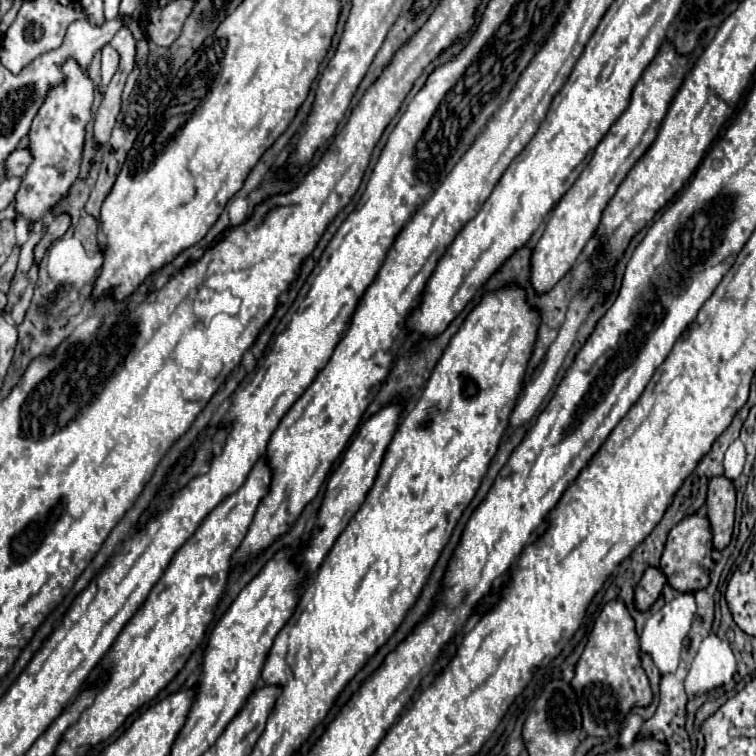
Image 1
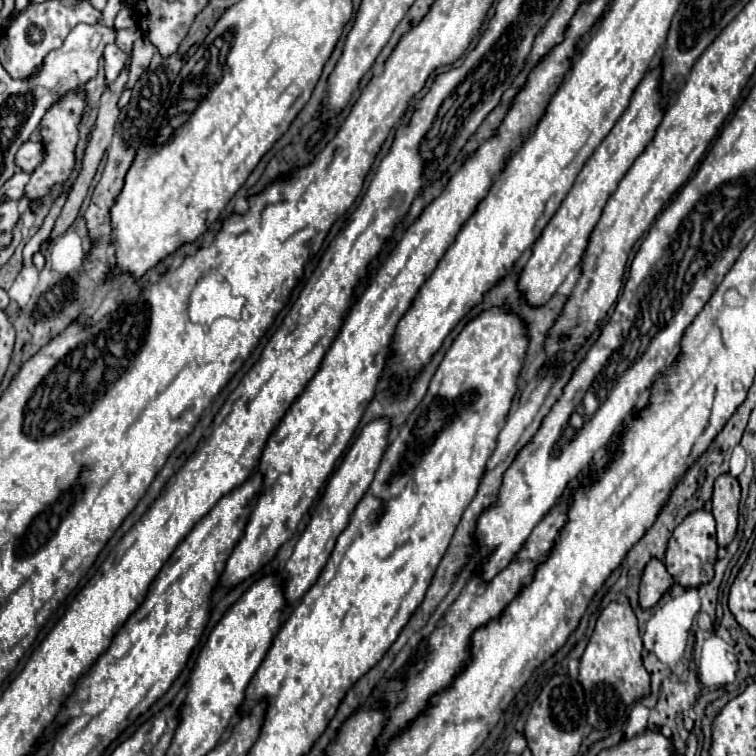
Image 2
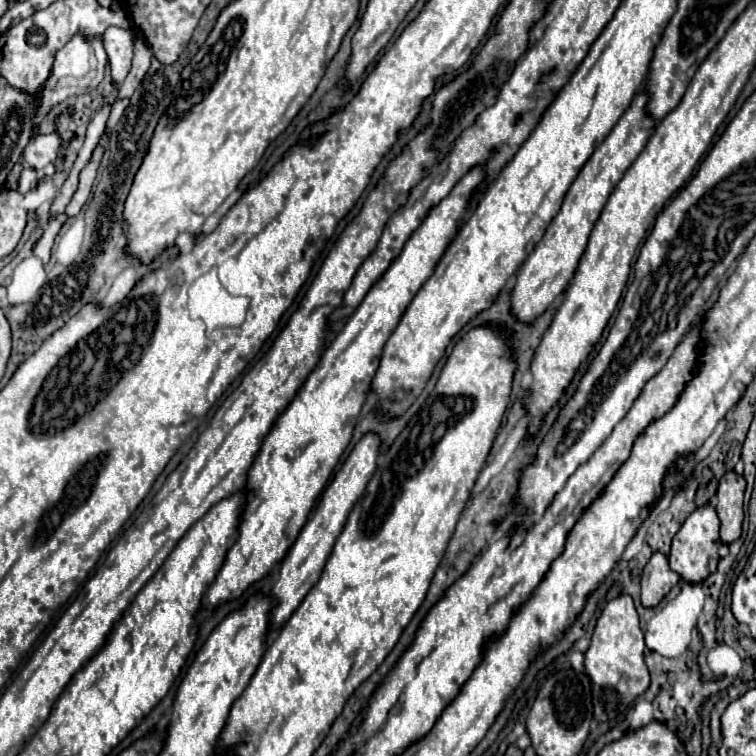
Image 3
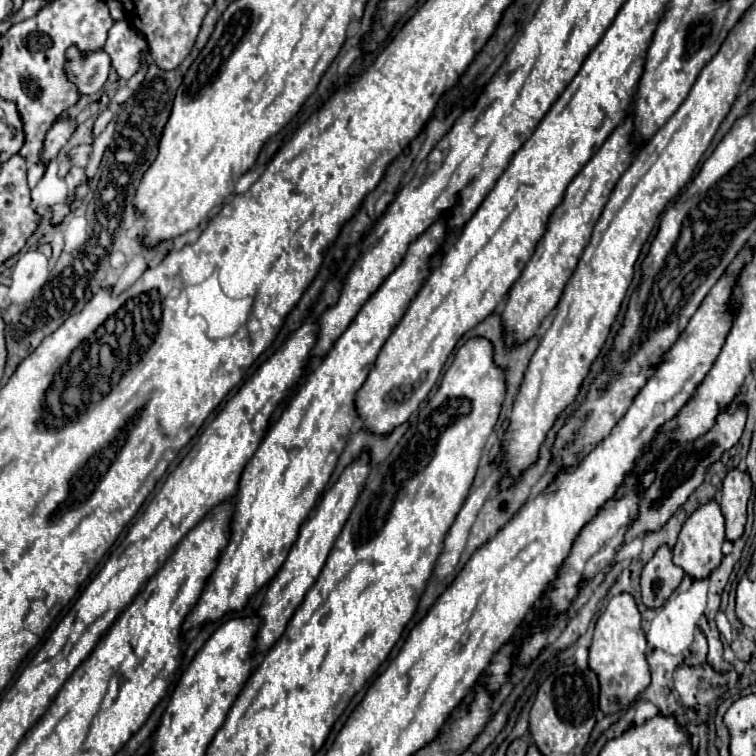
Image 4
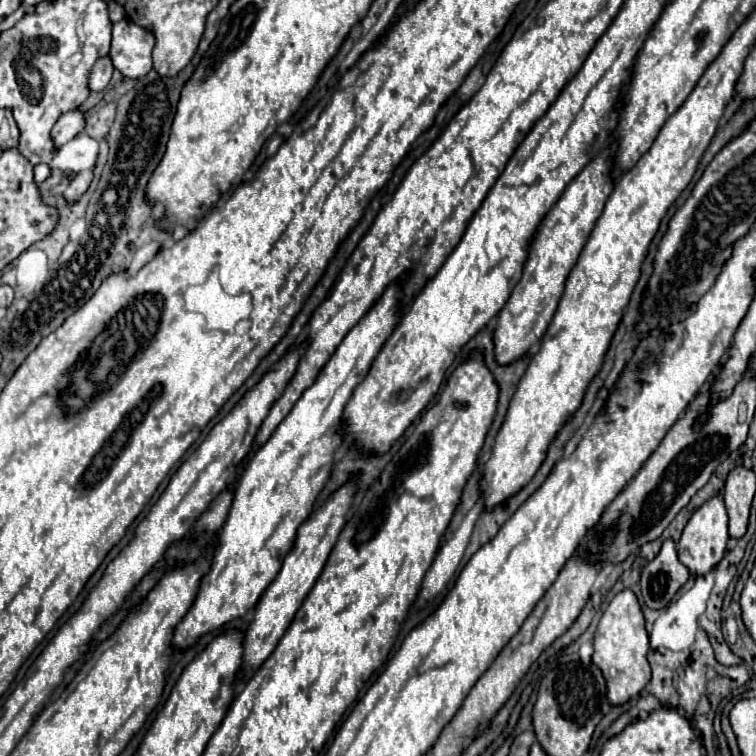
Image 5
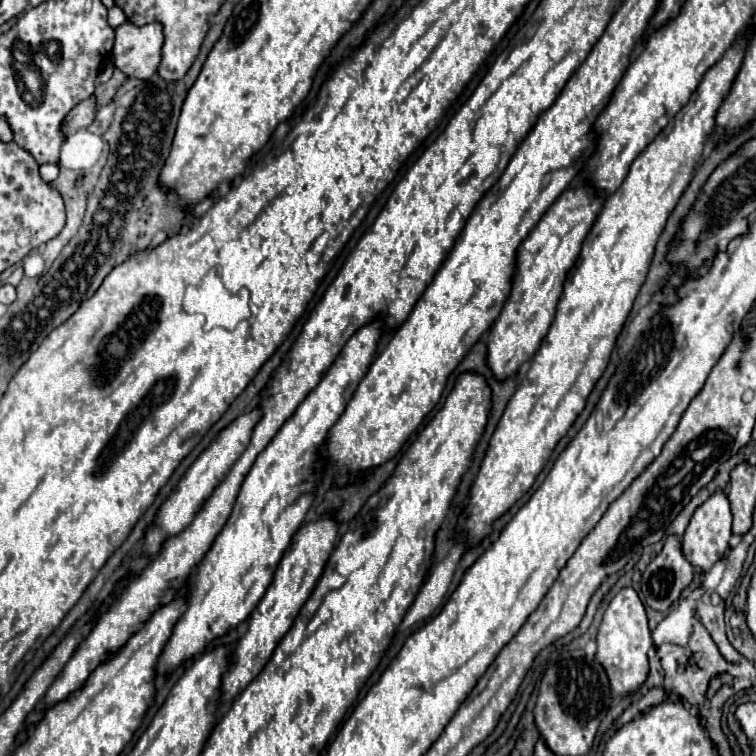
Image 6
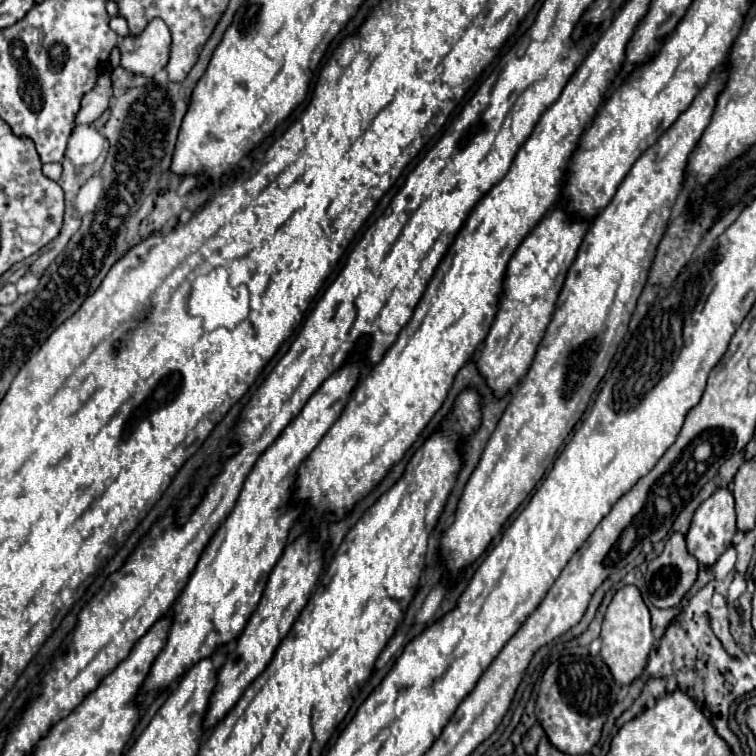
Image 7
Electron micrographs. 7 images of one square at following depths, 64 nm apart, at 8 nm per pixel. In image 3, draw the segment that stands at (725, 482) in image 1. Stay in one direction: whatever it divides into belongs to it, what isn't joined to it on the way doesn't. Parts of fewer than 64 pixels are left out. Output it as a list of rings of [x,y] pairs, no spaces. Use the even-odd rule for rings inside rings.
[[[726,472],[718,486],[718,504],[716,512],[720,516],[720,538],[724,544],[734,542],[742,534],[744,522],[744,490],[746,482],[742,474]]]

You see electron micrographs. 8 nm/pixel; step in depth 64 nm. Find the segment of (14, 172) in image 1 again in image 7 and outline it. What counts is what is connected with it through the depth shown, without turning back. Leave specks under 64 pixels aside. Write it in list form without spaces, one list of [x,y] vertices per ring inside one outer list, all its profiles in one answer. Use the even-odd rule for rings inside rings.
[[[110,72],[100,74],[96,86],[82,98],[82,106],[76,118],[76,124],[92,124],[102,116],[102,112],[110,106],[112,98],[112,80]]]

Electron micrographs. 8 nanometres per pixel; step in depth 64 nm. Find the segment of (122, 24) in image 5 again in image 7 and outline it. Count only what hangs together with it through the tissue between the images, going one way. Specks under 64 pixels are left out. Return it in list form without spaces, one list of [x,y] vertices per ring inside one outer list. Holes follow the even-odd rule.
[[[156,18],[138,38],[124,38],[120,44],[122,66],[132,74],[142,74],[152,78],[158,70],[168,64],[168,54],[172,48],[172,36],[168,26]]]

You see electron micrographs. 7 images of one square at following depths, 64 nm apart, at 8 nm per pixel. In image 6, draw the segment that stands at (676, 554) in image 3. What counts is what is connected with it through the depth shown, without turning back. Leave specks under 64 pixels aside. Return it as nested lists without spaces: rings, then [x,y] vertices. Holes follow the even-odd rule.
[[[718,490],[716,494],[712,494],[702,506],[696,508],[688,528],[686,528],[686,534],[682,538],[682,552],[686,556],[686,560],[708,572],[716,560],[720,560],[726,550],[728,550],[728,542],[730,542],[730,536],[732,536],[732,510],[730,510],[730,502],[728,502],[728,496]]]

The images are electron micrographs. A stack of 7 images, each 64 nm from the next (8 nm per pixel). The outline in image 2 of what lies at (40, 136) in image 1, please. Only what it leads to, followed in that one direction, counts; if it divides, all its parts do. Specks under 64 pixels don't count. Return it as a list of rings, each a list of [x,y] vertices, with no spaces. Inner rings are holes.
[[[82,88],[74,90],[72,94],[66,94],[56,106],[52,106],[46,116],[40,122],[40,130],[42,130],[42,140],[46,142],[46,156],[40,164],[40,168],[36,168],[30,176],[30,182],[26,186],[26,196],[34,200],[34,206],[40,204],[40,198],[44,194],[48,194],[50,186],[56,182],[66,182],[72,166],[74,166],[74,148],[78,142],[78,124],[80,118],[86,110],[86,98],[82,96]]]

